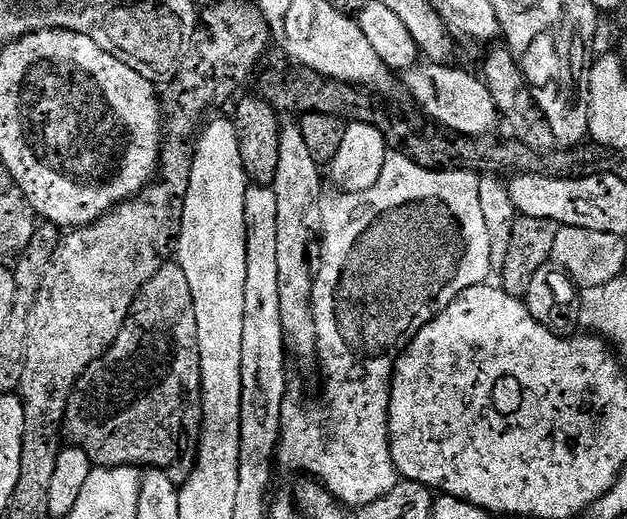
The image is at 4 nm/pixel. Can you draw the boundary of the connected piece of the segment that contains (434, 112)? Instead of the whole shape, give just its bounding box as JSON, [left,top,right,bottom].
[405,63,500,136]

